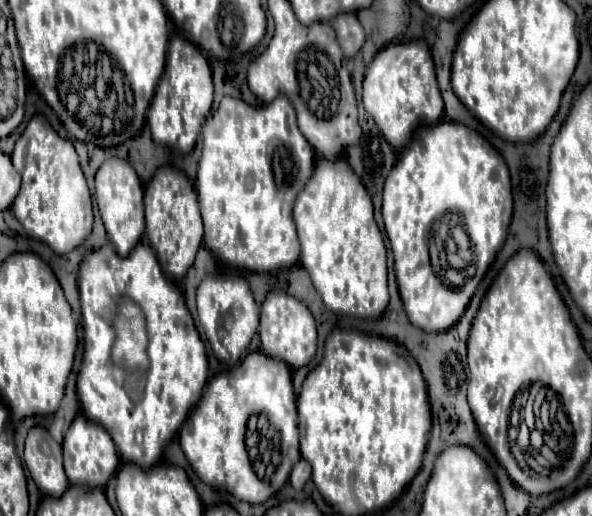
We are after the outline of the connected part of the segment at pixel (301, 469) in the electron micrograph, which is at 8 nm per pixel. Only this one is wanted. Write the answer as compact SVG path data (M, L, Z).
M300 458L296 462L296 468L292 468L292 474L290 474L290 484L296 488L296 490L302 490L302 486L310 480L310 474L312 474L312 466Z

